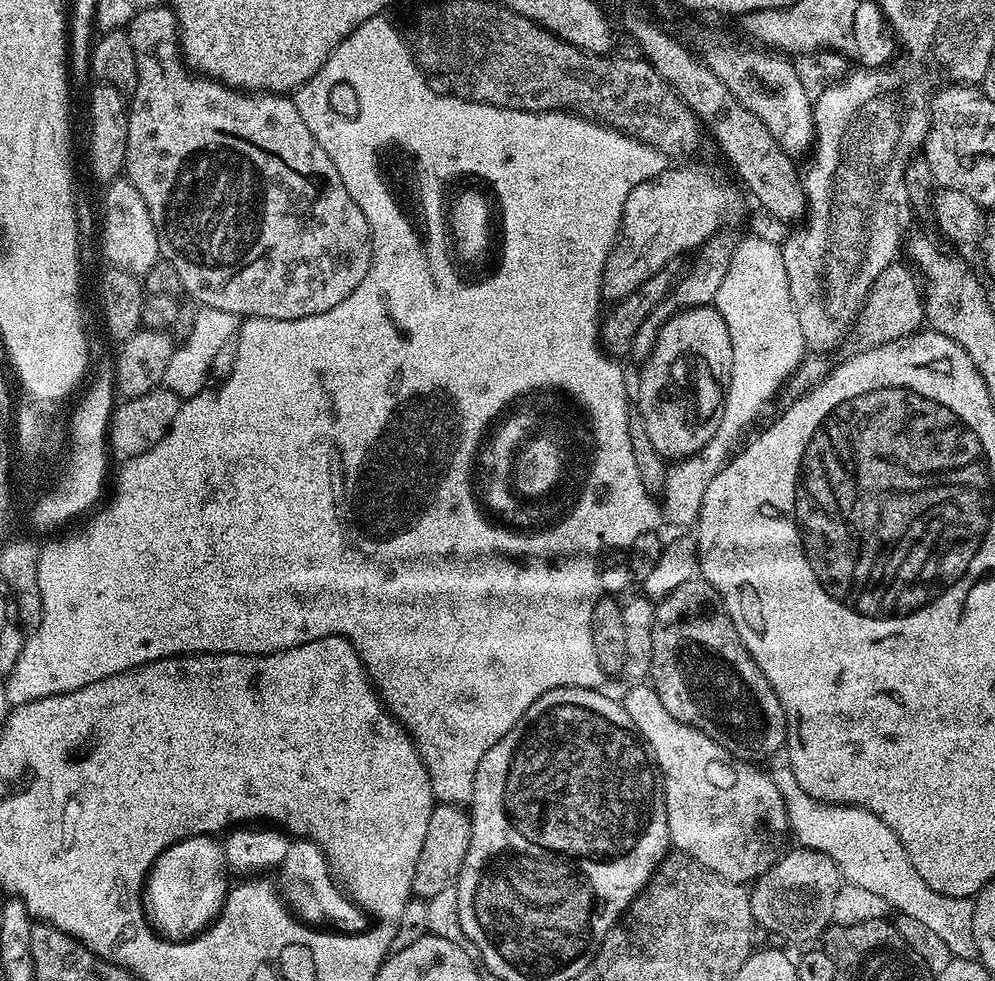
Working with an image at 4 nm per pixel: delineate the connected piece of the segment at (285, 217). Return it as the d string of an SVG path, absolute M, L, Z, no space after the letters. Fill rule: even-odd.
M171 7L141 8L126 25L130 38L130 46L134 54L136 71L136 89L130 92L128 104L128 129L126 130L126 158L124 172L126 178L142 194L142 202L150 210L150 218L154 218L154 226L158 234L160 255L174 270L178 270L181 289L189 292L197 301L197 305L214 310L226 310L236 316L257 316L271 320L293 320L294 318L310 318L314 314L326 314L326 310L334 310L338 302L350 298L354 286L366 278L366 270L370 270L372 257L372 235L366 222L366 214L362 214L353 198L347 193L342 179L334 168L325 150L318 146L309 127L302 122L302 117L295 106L293 97L288 94L270 92L245 92L239 88L228 88L217 80L197 78L184 63L183 55L176 54L172 64L164 64L178 48L176 31L176 15Z

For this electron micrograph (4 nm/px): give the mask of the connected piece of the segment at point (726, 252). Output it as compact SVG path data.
M724 234L711 236L704 244L700 245L695 253L696 261L692 264L692 269L688 273L681 275L673 284L668 297L662 302L658 302L658 306L654 306L654 310L650 310L650 314L646 314L646 318L642 322L642 326L638 326L638 334L634 334L632 339L631 359L637 362L643 362L654 350L654 342L658 338L658 334L662 330L662 326L672 316L676 316L680 312L686 311L687 308L702 308L711 305L718 294L718 286L722 286L722 278L726 278L726 270L730 266L730 258L732 257L733 245L728 244L728 240Z

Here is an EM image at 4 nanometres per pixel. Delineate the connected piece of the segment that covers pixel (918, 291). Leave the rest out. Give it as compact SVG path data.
M897 262L886 266L886 270L878 274L872 291L864 299L850 333L850 340L856 343L857 349L886 346L886 342L894 342L898 338L909 336L911 332L921 331L926 320L922 284L917 273L907 263L903 263Z

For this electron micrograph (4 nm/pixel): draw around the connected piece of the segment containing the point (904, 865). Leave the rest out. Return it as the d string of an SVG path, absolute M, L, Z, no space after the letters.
M787 751L777 752L771 757L771 764L770 775L774 786L778 786L778 794L782 794L791 835L796 835L796 840L800 843L797 845L801 849L829 856L836 863L837 873L852 883L841 883L834 892L832 924L854 926L858 922L885 919L889 915L889 904L890 907L897 908L895 911L899 915L915 918L917 922L922 922L922 926L938 934L951 956L977 959L971 929L971 899L930 890L930 886L918 878L894 830L890 830L890 826L886 826L886 822L882 822L882 818L870 810L858 808L854 804L827 804L810 798L810 794L798 786L798 778L794 778Z

